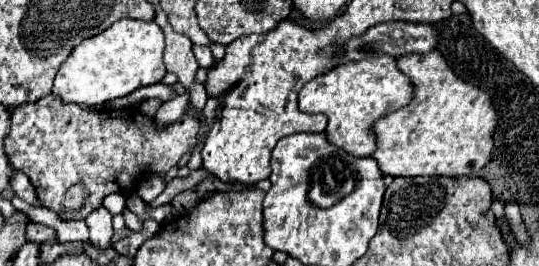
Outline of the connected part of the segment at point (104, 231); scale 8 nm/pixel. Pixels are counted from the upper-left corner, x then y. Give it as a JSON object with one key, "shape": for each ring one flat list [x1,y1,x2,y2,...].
{"shape":[[101,205,95,211,91,211,85,219,89,231,91,231,91,241,95,247,109,247,109,239,113,235,113,225,111,225,111,213]]}

